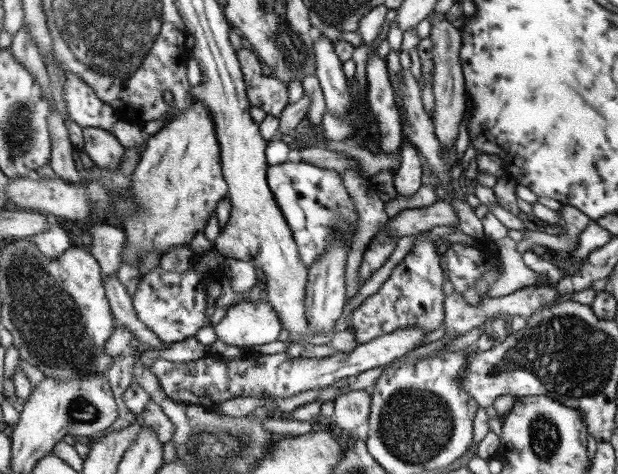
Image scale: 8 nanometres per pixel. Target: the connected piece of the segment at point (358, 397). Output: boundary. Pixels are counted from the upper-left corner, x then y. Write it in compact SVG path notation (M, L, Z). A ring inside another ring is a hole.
M365 389L342 393L334 399L334 425L345 433L353 433L364 423L368 424L371 415L372 395Z

